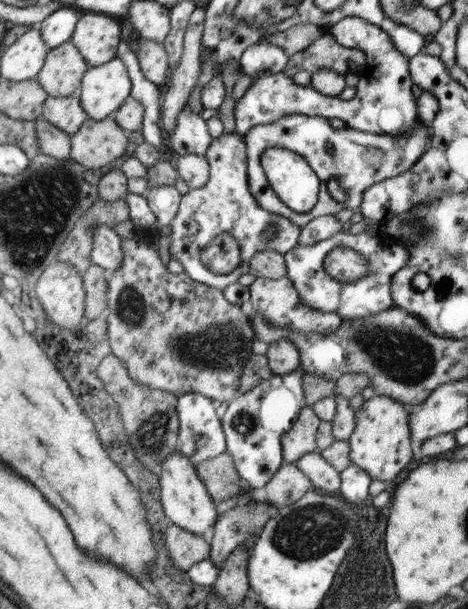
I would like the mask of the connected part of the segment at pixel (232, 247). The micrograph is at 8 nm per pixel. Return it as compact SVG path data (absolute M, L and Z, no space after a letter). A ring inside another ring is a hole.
M219 234L203 247L200 262L207 271L218 276L226 276L240 265L240 249L229 235Z

